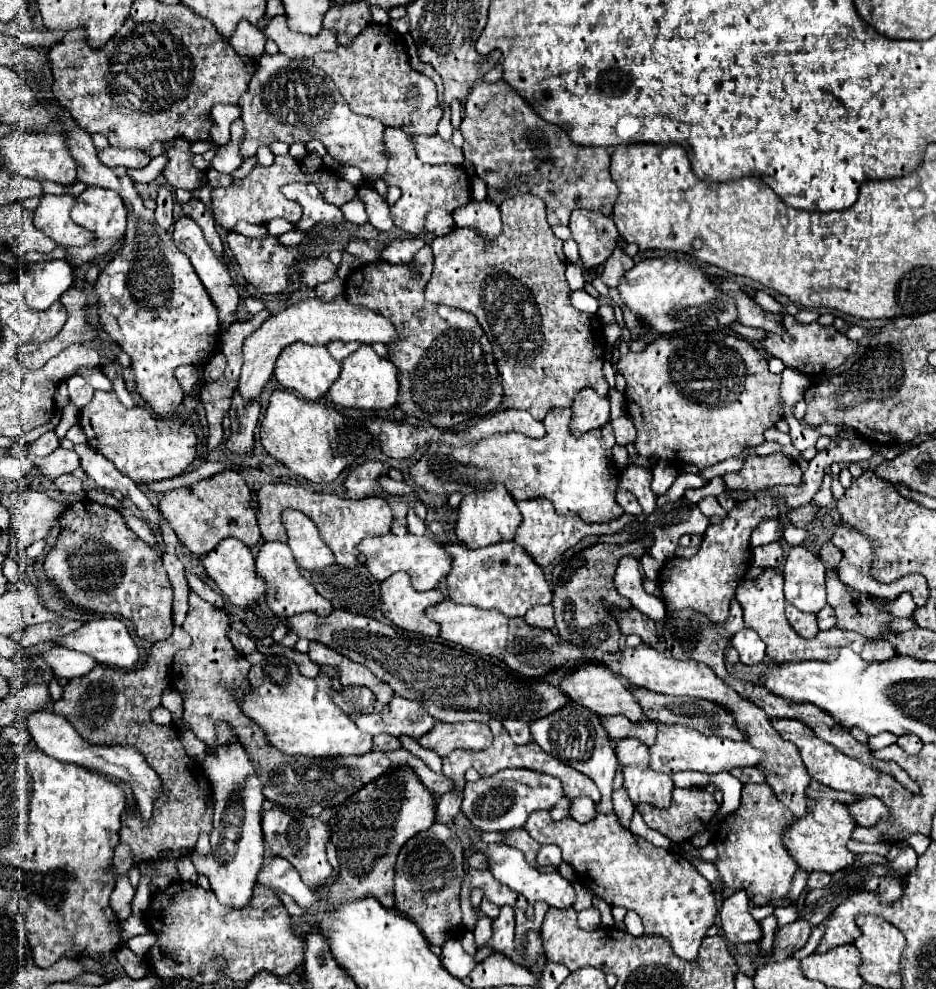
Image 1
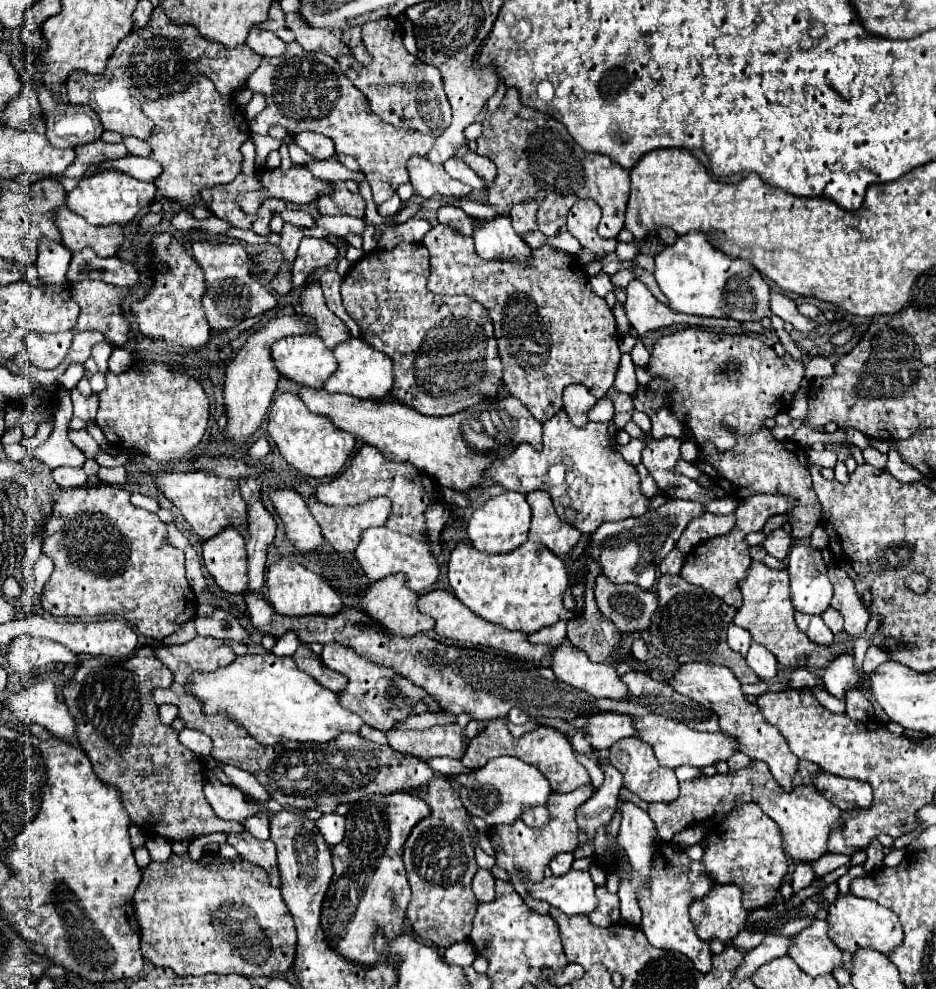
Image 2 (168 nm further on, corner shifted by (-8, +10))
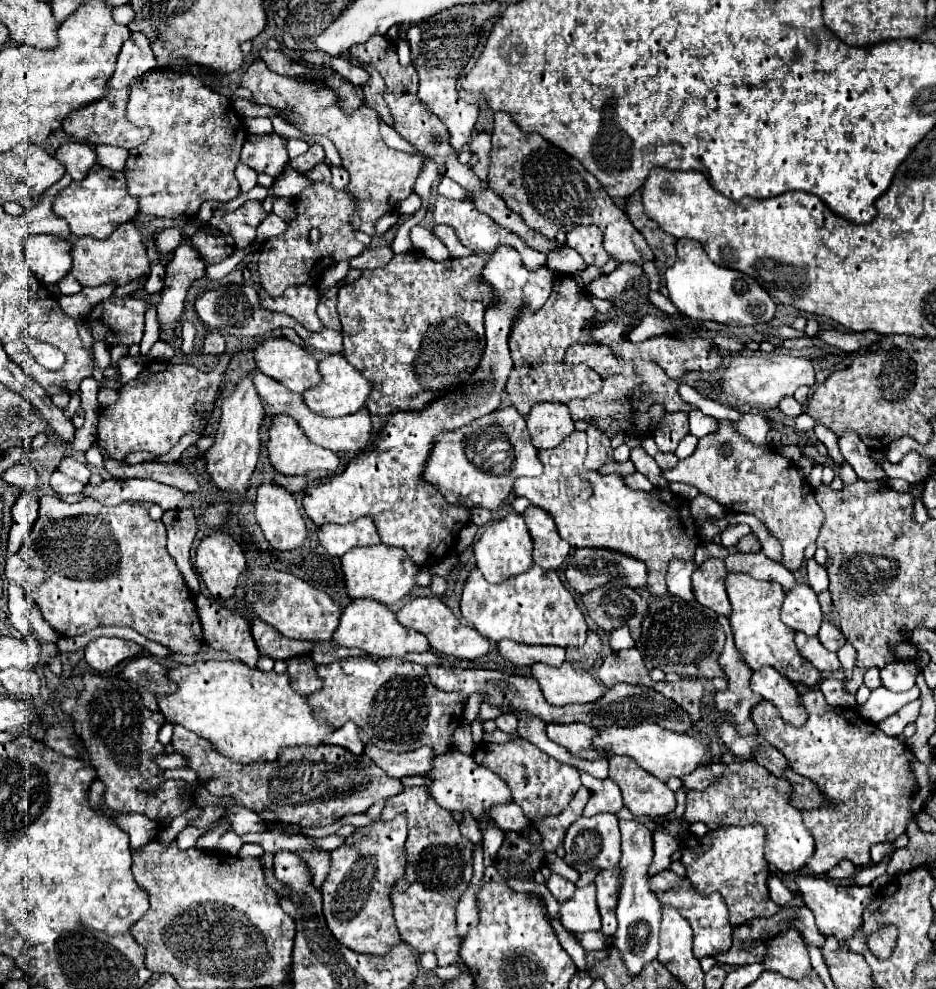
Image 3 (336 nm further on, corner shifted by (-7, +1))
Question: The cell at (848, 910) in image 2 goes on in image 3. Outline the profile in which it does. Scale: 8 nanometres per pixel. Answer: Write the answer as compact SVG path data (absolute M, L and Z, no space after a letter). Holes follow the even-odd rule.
M801 876L797 878L799 884L799 892L805 900L805 906L809 906L809 910L815 914L815 922L817 928L829 938L835 936L839 942L847 942L857 930L861 930L863 924L863 910L865 906L873 900L873 888L871 886L841 886L835 884L831 880L823 880L823 878L813 878L813 876Z

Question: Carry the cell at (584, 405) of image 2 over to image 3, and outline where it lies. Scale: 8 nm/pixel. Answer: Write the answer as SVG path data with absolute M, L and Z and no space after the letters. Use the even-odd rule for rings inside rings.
M539 402L525 420L535 448L555 448L575 430L575 420L563 402Z

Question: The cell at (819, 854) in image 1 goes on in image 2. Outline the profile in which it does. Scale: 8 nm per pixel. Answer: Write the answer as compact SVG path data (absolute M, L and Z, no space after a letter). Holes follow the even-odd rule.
M752 761L746 769L738 769L734 773L716 773L712 777L694 777L690 781L682 781L680 783L680 797L672 803L650 803L648 805L648 815L652 817L656 829L658 829L658 835L664 839L664 841L670 841L678 831L686 829L688 825L692 823L700 823L704 819L710 819L714 815L728 815L734 807L742 805L742 803L758 803L762 807L762 811L772 817L780 831L782 831L782 847L786 851L788 857L792 857L794 861L818 861L818 857L822 857L826 853L826 841L828 841L828 835L832 829L840 829L844 827L840 823L840 809L836 809L834 805L830 805L816 789L814 785L794 785L792 791L784 791L776 781L774 777L770 775L770 769L766 767L766 763L762 761Z

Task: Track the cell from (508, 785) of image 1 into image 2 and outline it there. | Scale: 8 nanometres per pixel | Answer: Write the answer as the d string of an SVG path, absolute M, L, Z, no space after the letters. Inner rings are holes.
M498 757L490 759L484 767L474 769L466 775L454 777L460 783L460 799L470 815L476 815L486 821L488 827L500 825L500 823L514 823L520 819L522 805L544 805L548 795L552 793L550 783L538 769L532 765L524 765L524 761L518 761L514 757Z

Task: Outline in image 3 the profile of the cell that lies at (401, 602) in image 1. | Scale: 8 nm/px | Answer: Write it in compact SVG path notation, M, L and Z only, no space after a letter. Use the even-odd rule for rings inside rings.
M375 598L351 600L351 604L341 614L341 622L333 634L333 640L339 646L361 648L379 658L401 656L405 652L427 652L429 650L429 642L423 634L417 634L417 630L409 630L407 626L401 626L397 622L397 614L389 610L383 602L377 602Z

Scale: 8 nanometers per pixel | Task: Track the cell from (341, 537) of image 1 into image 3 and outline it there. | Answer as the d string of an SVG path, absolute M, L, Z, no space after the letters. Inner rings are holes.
M357 518L349 524L319 526L319 542L331 556L343 556L355 546L377 544L379 534L373 518Z

